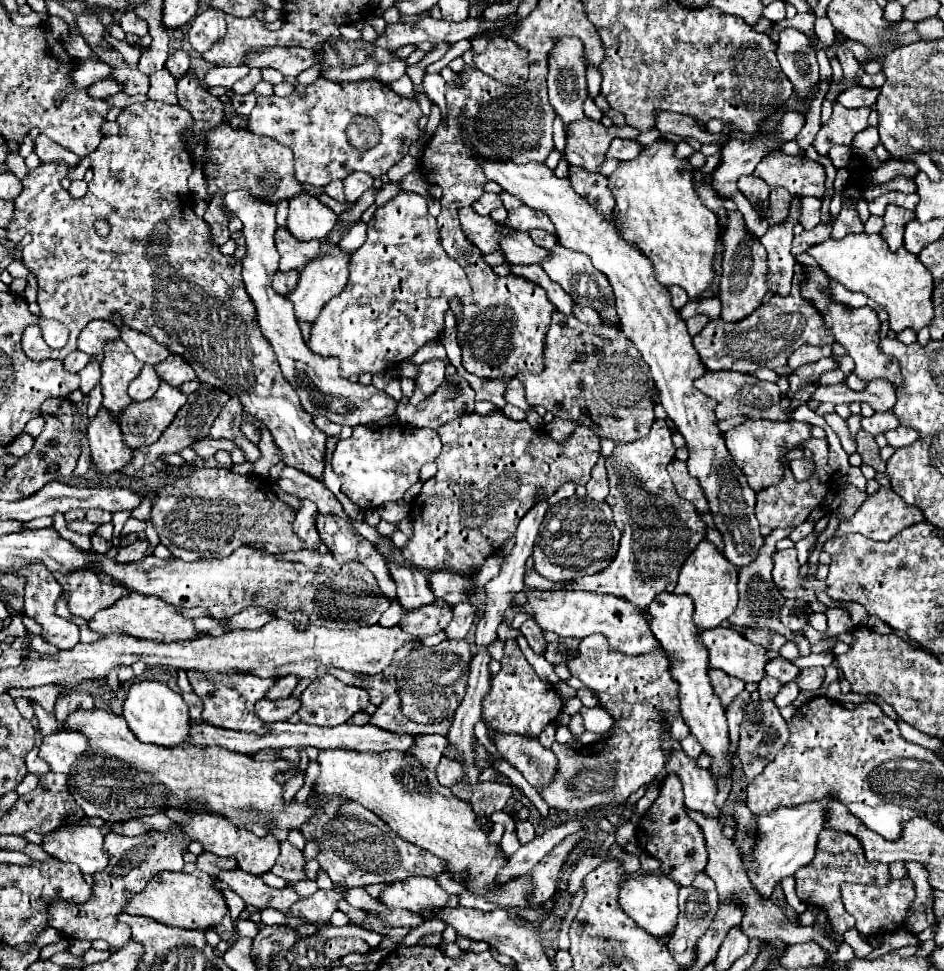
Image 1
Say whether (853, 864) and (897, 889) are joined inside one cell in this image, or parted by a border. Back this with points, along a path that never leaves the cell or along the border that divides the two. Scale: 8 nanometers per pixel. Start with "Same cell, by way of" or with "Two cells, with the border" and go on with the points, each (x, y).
Two cells, with the border (855, 926), (856, 919), (851, 914), (848, 914), (843, 907), (841, 893), (839, 893), (840, 886), (843, 883), (887, 886), (891, 879)

